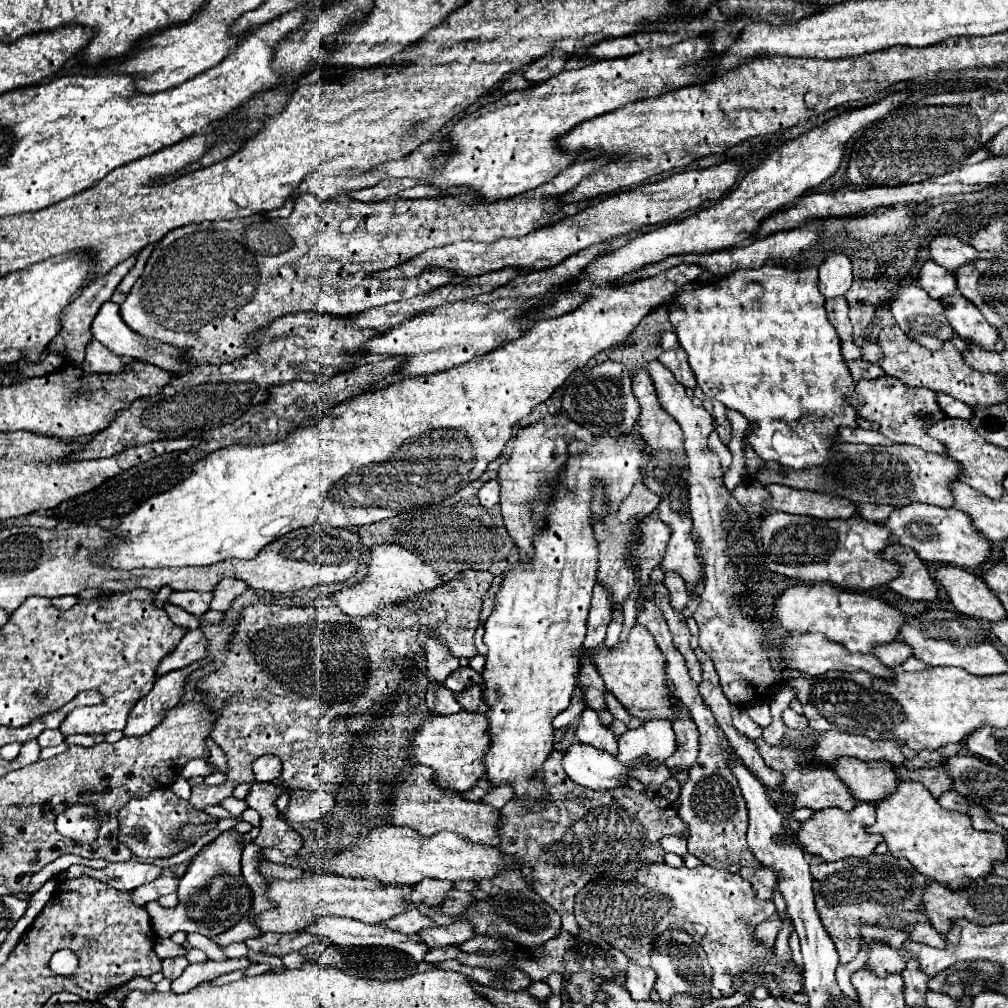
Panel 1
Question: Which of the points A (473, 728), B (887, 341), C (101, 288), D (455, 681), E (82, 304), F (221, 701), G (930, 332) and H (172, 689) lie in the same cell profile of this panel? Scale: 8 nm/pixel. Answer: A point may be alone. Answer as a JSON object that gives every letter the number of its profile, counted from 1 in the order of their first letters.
{"A":1,"B":2,"C":3,"D":4,"E":3,"F":5,"G":6,"H":7}

